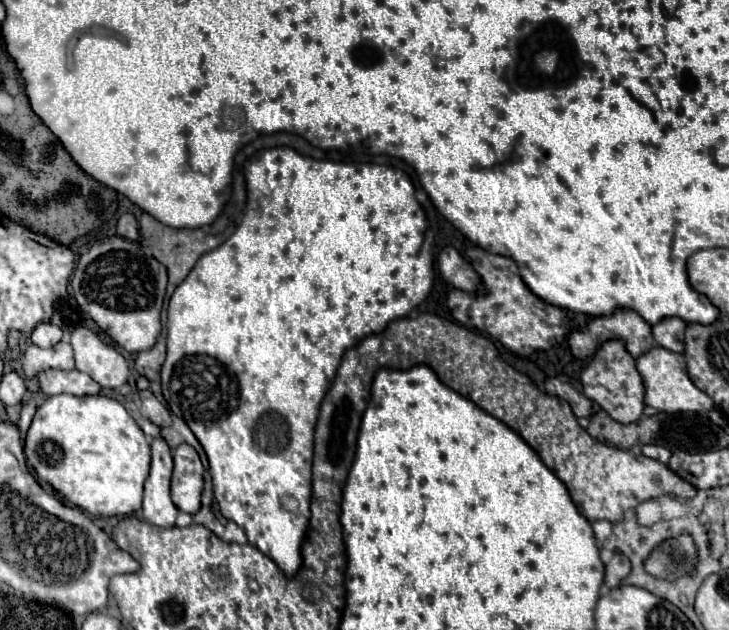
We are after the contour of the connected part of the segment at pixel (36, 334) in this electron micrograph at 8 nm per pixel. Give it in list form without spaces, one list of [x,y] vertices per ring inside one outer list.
[[[40,323],[34,331],[32,331],[32,343],[38,347],[52,347],[62,339],[64,331],[52,323]]]

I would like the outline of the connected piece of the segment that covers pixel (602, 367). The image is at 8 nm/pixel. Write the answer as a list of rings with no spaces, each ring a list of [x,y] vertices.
[[[610,339],[600,345],[592,363],[582,373],[584,395],[596,401],[614,421],[618,423],[634,423],[642,417],[644,411],[644,383],[636,369],[634,357],[628,353],[626,343],[622,339]]]

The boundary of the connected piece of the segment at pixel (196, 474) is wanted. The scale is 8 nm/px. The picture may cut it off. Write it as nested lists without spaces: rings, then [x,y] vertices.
[[[190,445],[173,451],[172,501],[180,511],[194,515],[200,509],[204,467],[198,453]]]

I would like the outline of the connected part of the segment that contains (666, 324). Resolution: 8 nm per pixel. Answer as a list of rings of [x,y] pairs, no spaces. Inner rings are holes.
[[[670,317],[654,325],[652,335],[660,347],[674,353],[684,353],[684,329],[686,329],[686,323],[682,319]]]

